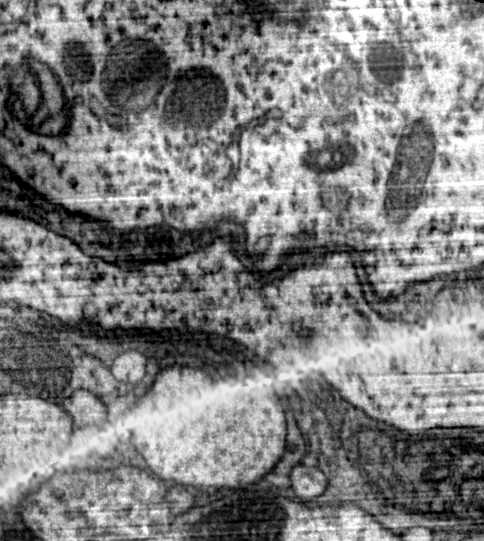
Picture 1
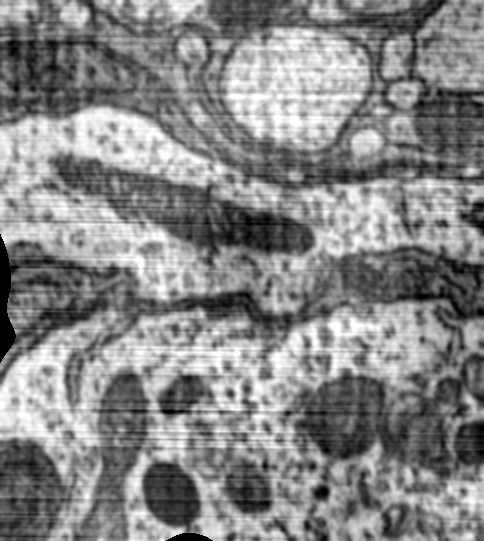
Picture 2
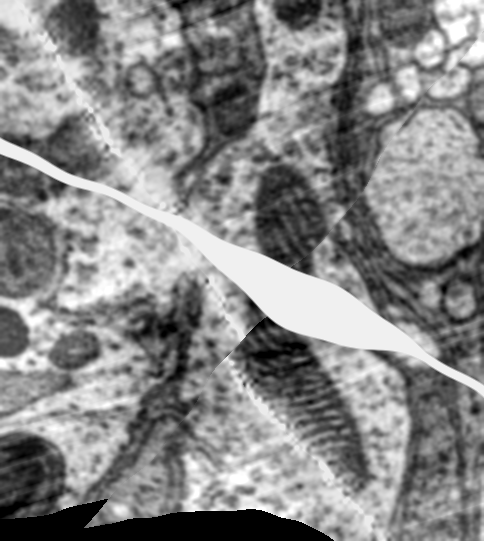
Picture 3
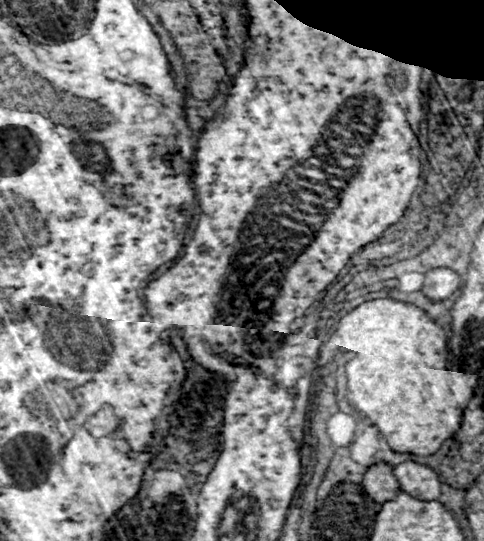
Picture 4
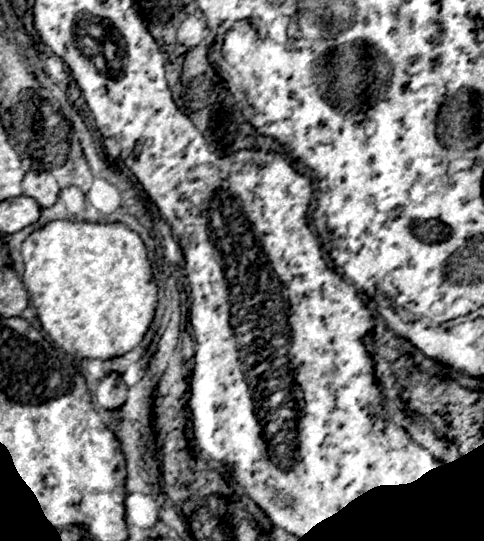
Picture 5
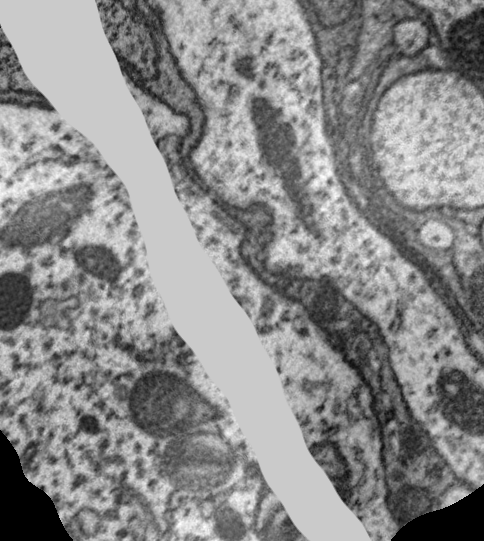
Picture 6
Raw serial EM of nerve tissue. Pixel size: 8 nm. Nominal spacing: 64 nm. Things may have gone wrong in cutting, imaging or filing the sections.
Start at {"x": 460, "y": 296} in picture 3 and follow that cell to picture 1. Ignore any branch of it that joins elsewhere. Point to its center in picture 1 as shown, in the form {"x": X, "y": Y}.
{"x": 307, "y": 482}

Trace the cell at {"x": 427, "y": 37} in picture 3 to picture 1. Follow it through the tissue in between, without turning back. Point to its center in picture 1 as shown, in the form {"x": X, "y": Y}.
{"x": 84, "y": 406}

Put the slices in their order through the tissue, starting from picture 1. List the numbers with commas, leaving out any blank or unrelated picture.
1, 6, 2, 5, 4, 3

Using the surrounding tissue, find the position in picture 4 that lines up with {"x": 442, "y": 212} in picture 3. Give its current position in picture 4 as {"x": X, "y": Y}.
{"x": 400, "y": 350}

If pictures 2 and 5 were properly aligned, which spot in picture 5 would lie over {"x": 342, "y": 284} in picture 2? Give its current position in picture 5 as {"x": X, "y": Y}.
{"x": 238, "y": 146}

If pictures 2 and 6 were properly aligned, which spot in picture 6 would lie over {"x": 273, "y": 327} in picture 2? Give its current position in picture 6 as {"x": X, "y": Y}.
{"x": 239, "y": 267}

